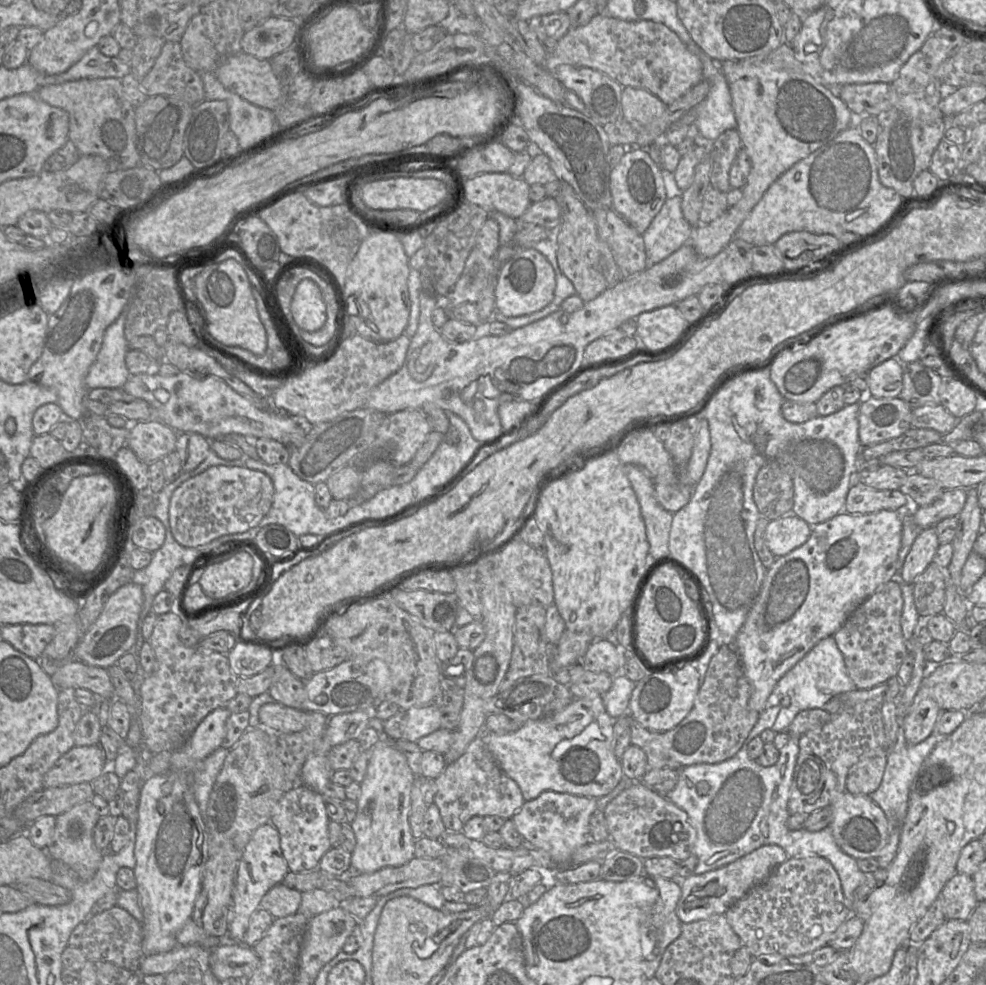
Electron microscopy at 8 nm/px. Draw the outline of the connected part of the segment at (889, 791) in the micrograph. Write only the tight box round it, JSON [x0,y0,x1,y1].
[869,731,948,868]

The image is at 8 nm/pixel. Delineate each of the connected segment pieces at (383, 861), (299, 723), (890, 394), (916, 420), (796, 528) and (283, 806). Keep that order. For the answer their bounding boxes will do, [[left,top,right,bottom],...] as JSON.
[[350,736,416,873],[258,702,307,733],[869,358,903,398],[912,404,958,435],[766,513,812,557],[270,785,331,873]]

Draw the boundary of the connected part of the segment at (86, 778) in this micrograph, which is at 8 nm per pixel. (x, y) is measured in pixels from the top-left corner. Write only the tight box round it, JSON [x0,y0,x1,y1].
[44,746,109,788]

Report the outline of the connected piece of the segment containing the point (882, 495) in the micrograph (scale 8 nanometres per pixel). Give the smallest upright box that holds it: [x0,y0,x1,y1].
[845,480,909,515]

